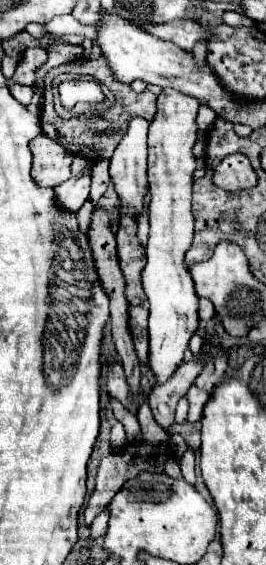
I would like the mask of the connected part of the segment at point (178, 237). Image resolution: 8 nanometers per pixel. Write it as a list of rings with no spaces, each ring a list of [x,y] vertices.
[[[174,89],[158,95],[158,113],[148,131],[148,183],[150,183],[150,235],[146,245],[146,267],[142,271],[144,291],[150,303],[150,371],[154,383],[166,381],[182,363],[190,337],[198,329],[198,295],[184,265],[184,253],[192,245],[192,173],[196,169],[192,147],[196,143],[196,113],[200,101]]]

